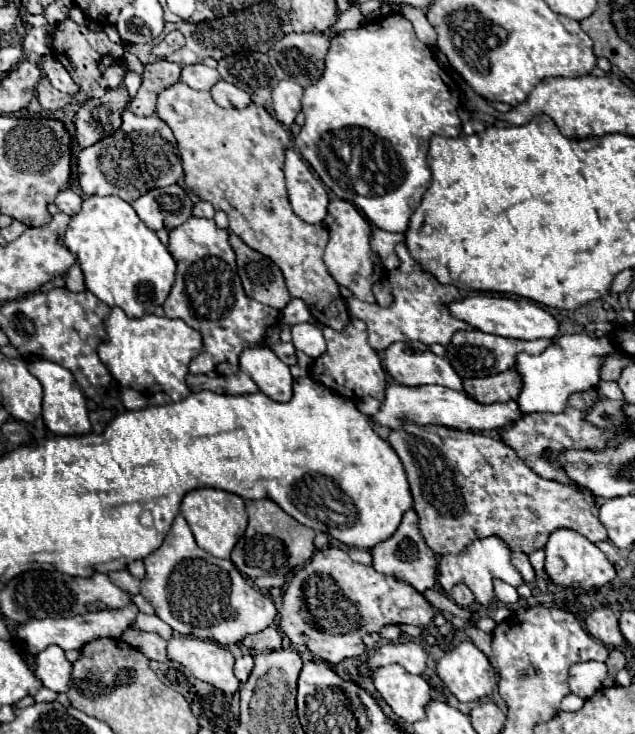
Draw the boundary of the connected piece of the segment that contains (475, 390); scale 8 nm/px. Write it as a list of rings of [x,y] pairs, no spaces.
[[[506,370],[506,372],[496,374],[496,376],[468,378],[468,380],[464,380],[464,392],[480,404],[508,402],[508,400],[518,398],[520,378],[514,370]]]

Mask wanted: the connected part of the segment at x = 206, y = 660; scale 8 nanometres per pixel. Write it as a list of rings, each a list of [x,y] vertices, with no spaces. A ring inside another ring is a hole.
[[[174,634],[168,640],[168,658],[226,694],[234,694],[240,686],[234,676],[234,656],[218,642]]]

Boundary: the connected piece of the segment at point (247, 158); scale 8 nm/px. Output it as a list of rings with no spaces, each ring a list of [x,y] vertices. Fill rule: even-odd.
[[[176,82],[174,86],[158,94],[156,116],[164,120],[176,136],[186,188],[194,192],[198,198],[202,198],[204,202],[210,202],[214,210],[226,212],[230,220],[230,230],[238,234],[252,250],[272,258],[272,262],[278,264],[290,294],[296,298],[302,298],[322,324],[332,326],[334,330],[342,330],[350,320],[348,310],[338,292],[338,284],[328,274],[326,264],[322,262],[324,246],[328,242],[328,230],[324,224],[306,224],[304,220],[300,220],[292,212],[288,202],[284,170],[282,170],[284,152],[290,144],[288,130],[280,122],[276,122],[276,118],[268,114],[262,106],[250,104],[244,110],[236,110],[236,108],[226,110],[212,100],[210,92],[194,90],[184,82]]]

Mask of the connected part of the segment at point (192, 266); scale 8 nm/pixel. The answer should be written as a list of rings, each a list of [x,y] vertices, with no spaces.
[[[190,216],[184,224],[176,226],[170,230],[170,242],[168,242],[168,252],[176,260],[176,280],[170,290],[168,300],[164,302],[166,318],[180,318],[184,320],[190,328],[198,330],[202,336],[202,352],[190,362],[190,374],[208,374],[216,368],[220,362],[230,362],[238,364],[238,356],[244,348],[254,348],[264,342],[264,334],[272,324],[278,324],[278,312],[274,310],[274,322],[270,318],[272,308],[264,306],[256,300],[250,300],[244,294],[240,276],[236,272],[236,254],[232,246],[228,244],[228,232],[218,228],[214,220],[206,218],[196,218]]]

